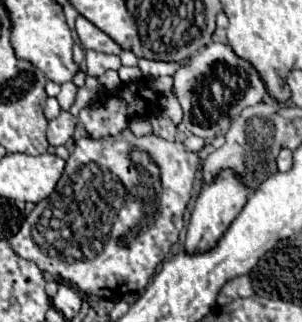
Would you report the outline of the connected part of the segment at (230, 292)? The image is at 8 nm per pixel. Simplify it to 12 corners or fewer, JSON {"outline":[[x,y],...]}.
{"outline":[[237,276],[221,288],[217,306],[253,296],[249,276]]}

